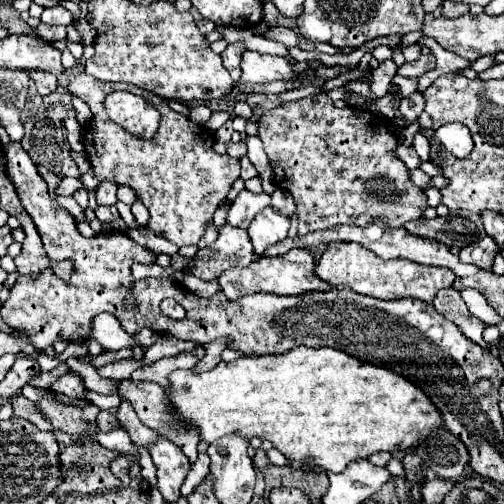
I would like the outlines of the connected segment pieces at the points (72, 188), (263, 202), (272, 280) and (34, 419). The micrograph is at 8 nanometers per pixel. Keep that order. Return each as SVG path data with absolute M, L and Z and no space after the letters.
M64 177L64 181L60 181L56 191L58 191L58 195L74 195L78 189L82 189L82 181L80 179Z
M242 191L236 201L230 205L228 211L228 225L232 227L240 227L240 229L248 229L250 221L256 217L256 213L260 213L264 207L270 205L270 195L268 193L250 193L250 191Z
M292 249L280 257L262 257L254 261L248 269L228 269L218 279L224 295L230 301L238 301L250 293L274 293L274 295L304 295L310 291L326 291L330 285L320 281L314 273L314 257L306 249Z
M18 395L12 399L13 414L30 421L36 425L41 431L53 432L53 427L50 422L44 417L37 405L25 398L23 395Z

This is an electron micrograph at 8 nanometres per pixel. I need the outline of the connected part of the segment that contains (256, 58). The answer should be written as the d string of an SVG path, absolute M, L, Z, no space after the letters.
M244 51L242 81L268 83L268 81L284 81L284 77L292 77L292 65L284 57Z

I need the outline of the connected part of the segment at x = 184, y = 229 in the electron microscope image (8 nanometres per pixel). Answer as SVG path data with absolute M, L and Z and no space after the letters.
M84 73L76 75L70 81L68 89L72 95L84 99L94 115L94 127L86 129L84 141L90 165L94 167L94 173L100 181L114 179L118 185L128 185L136 189L138 199L150 211L148 229L152 229L160 237L166 237L178 247L196 245L202 239L208 223L212 221L214 211L224 203L232 183L240 177L240 161L228 155L218 155L212 149L212 131L208 131L206 135L204 127L192 123L186 115L172 111L162 101L162 97L156 97L154 93L148 93L144 89L139 90L134 85L118 85L119 90L143 96L150 104L156 105L156 109L160 111L160 127L148 141L134 137L126 129L110 121L104 109L106 95L118 89L116 83L106 83Z

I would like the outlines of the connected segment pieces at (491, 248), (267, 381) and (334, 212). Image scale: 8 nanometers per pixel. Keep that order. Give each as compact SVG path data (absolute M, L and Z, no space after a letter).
M484 237L476 245L468 245L460 251L460 261L462 263L474 263L480 269L492 269L494 257L498 255L498 247L490 237Z
M296 347L282 355L240 357L230 363L222 361L208 373L174 371L168 375L168 381L170 385L166 391L174 415L184 423L192 423L198 429L200 439L208 445L232 433L244 439L258 437L270 441L274 449L290 461L302 463L308 459L312 465L332 473L340 473L350 461L366 459L378 451L392 453L414 449L420 443L420 437L426 437L432 429L442 425L438 409L414 383L384 367L362 363L332 347Z
M326 93L304 97L268 111L260 119L258 137L262 139L264 151L274 169L276 187L288 191L296 201L298 235L318 229L332 229L336 225L364 227L376 219L388 227L404 227L404 223L422 217L424 209L428 207L426 193L410 181L408 169L394 155L398 139L392 133L390 123L368 109L338 109Z

